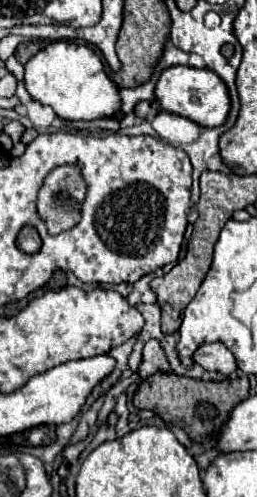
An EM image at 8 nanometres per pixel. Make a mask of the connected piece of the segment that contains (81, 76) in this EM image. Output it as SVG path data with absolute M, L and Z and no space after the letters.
M56 41L34 55L24 65L24 87L34 101L52 107L58 117L70 121L112 117L120 109L118 87L104 73L100 57L84 43L76 45L76 41Z

